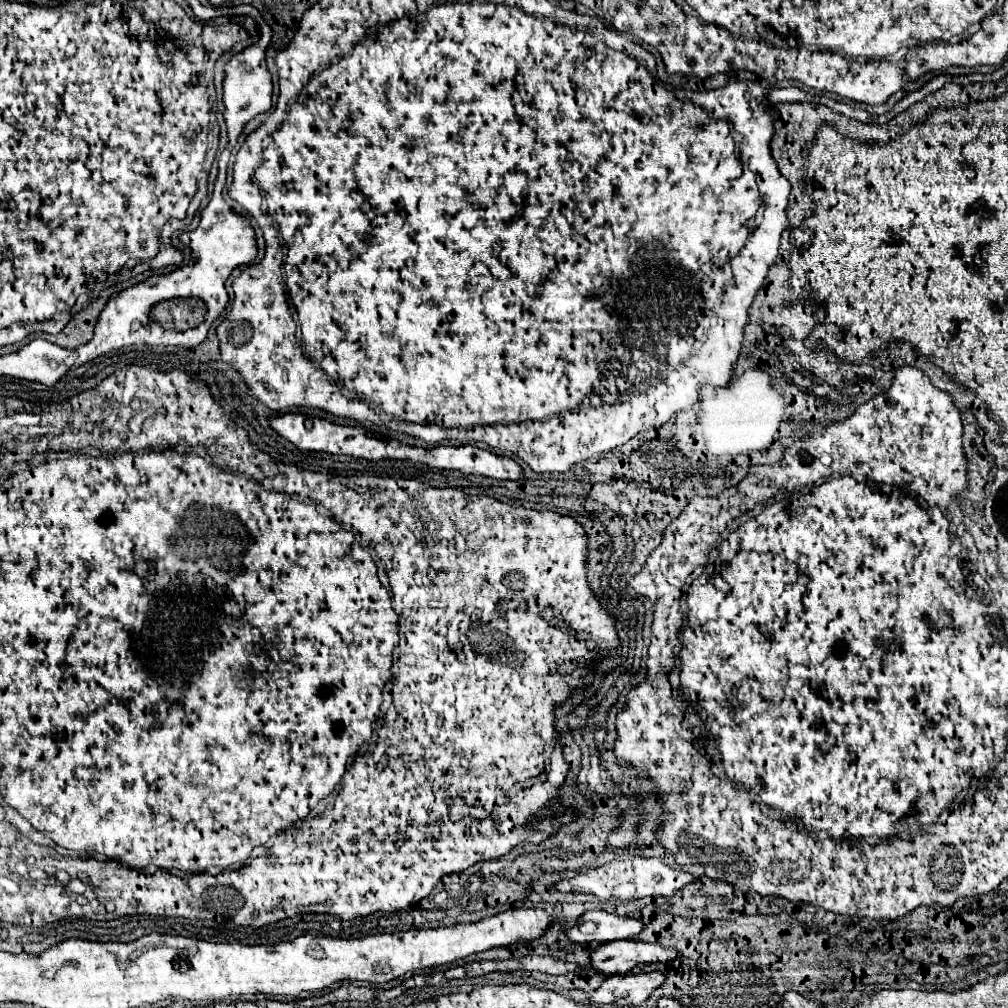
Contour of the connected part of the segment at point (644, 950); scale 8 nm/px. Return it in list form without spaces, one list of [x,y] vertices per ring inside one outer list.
[[[620,940],[608,942],[592,952],[592,966],[604,974],[626,974],[640,964],[664,964],[676,960],[680,954],[676,948],[658,944]]]

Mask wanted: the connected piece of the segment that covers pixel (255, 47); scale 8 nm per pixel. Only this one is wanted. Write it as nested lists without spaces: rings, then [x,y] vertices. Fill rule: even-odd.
[[[260,42],[252,44],[250,48],[247,47],[240,54],[232,56],[232,60],[226,64],[226,80],[224,80],[224,104],[226,104],[226,112],[224,112],[224,118],[226,118],[230,142],[228,142],[228,148],[222,152],[220,168],[226,168],[228,158],[230,158],[230,150],[238,142],[238,136],[242,134],[244,126],[254,116],[258,116],[262,112],[268,112],[270,106],[272,106],[272,76],[270,76],[268,68],[260,68],[260,64],[266,64],[266,60],[260,60]],[[242,66],[246,66],[246,70]]]

